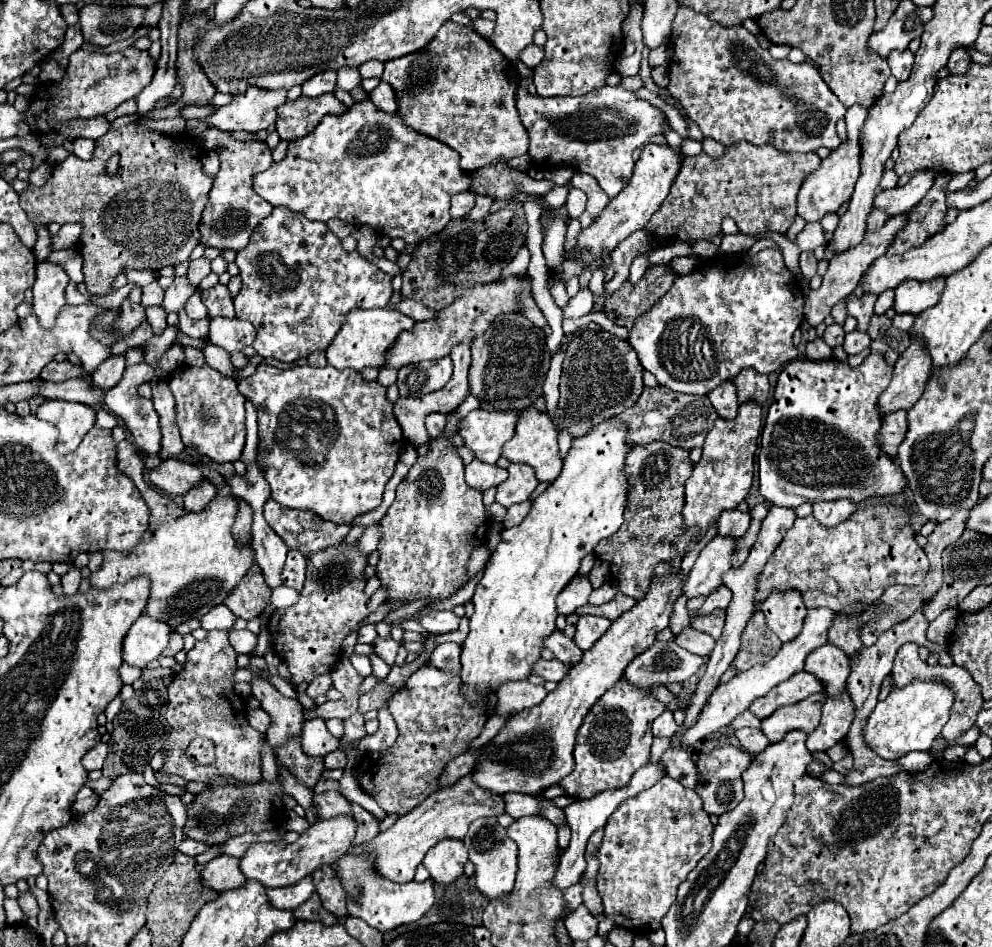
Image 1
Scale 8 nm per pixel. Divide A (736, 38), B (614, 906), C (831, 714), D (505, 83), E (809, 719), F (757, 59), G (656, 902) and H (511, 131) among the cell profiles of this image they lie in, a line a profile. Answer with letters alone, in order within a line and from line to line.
A F
B G
C
D H
E

